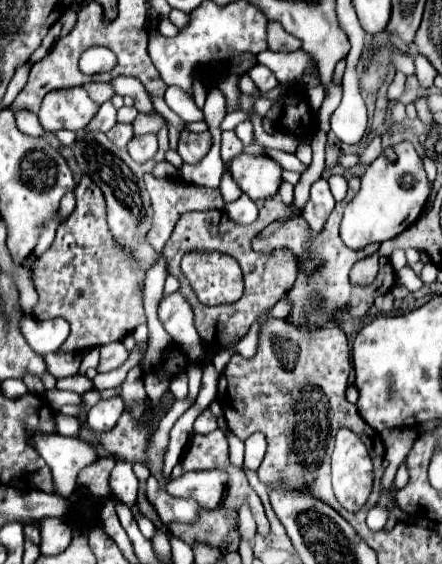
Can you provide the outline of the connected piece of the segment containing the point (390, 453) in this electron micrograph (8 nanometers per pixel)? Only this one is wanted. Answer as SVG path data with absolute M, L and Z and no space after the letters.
M385 429L381 431L381 439L385 443L385 459L389 461L389 467L385 469L385 477L383 477L383 495L379 499L381 505L389 507L389 499L387 499L387 491L393 485L395 473L399 463L405 459L405 455L409 453L413 441L417 439L417 431L415 429Z

